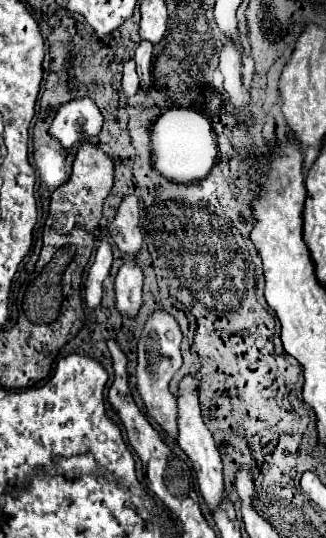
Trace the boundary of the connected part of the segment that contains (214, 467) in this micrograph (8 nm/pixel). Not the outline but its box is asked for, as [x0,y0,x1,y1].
[178,377,226,513]

